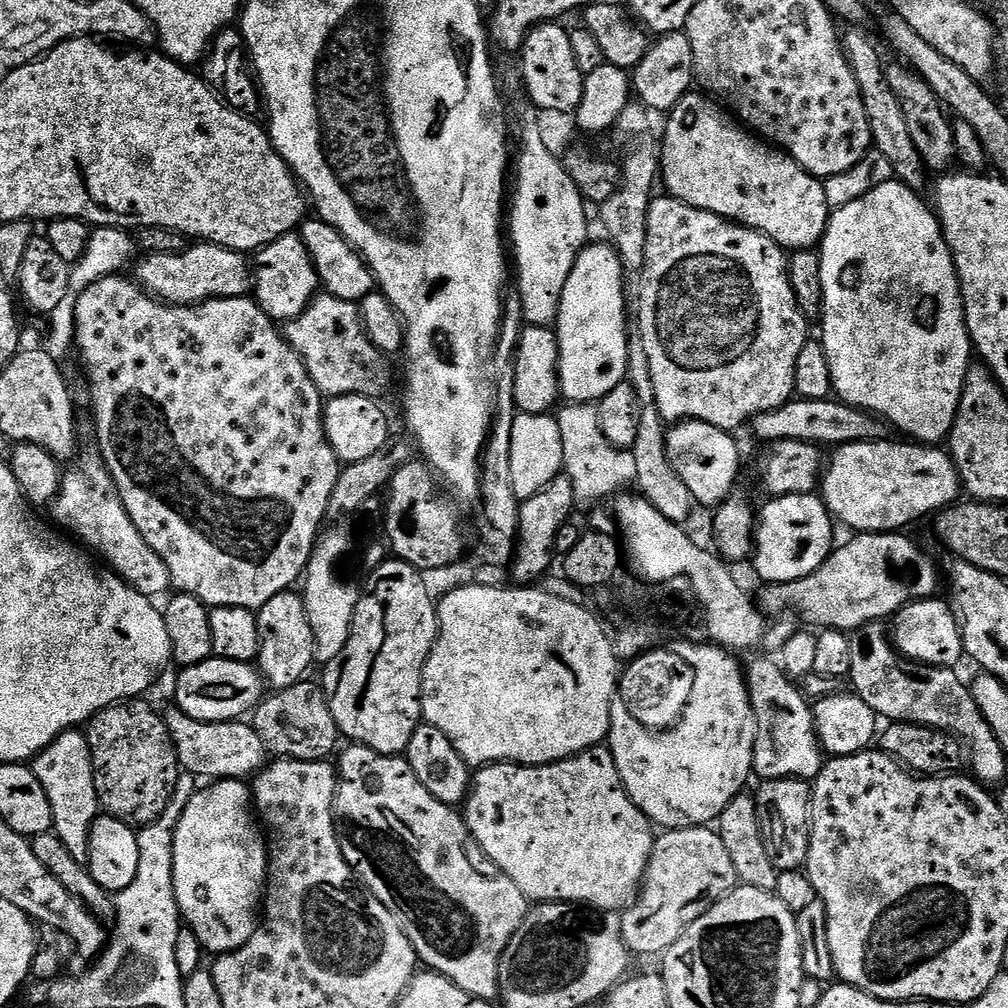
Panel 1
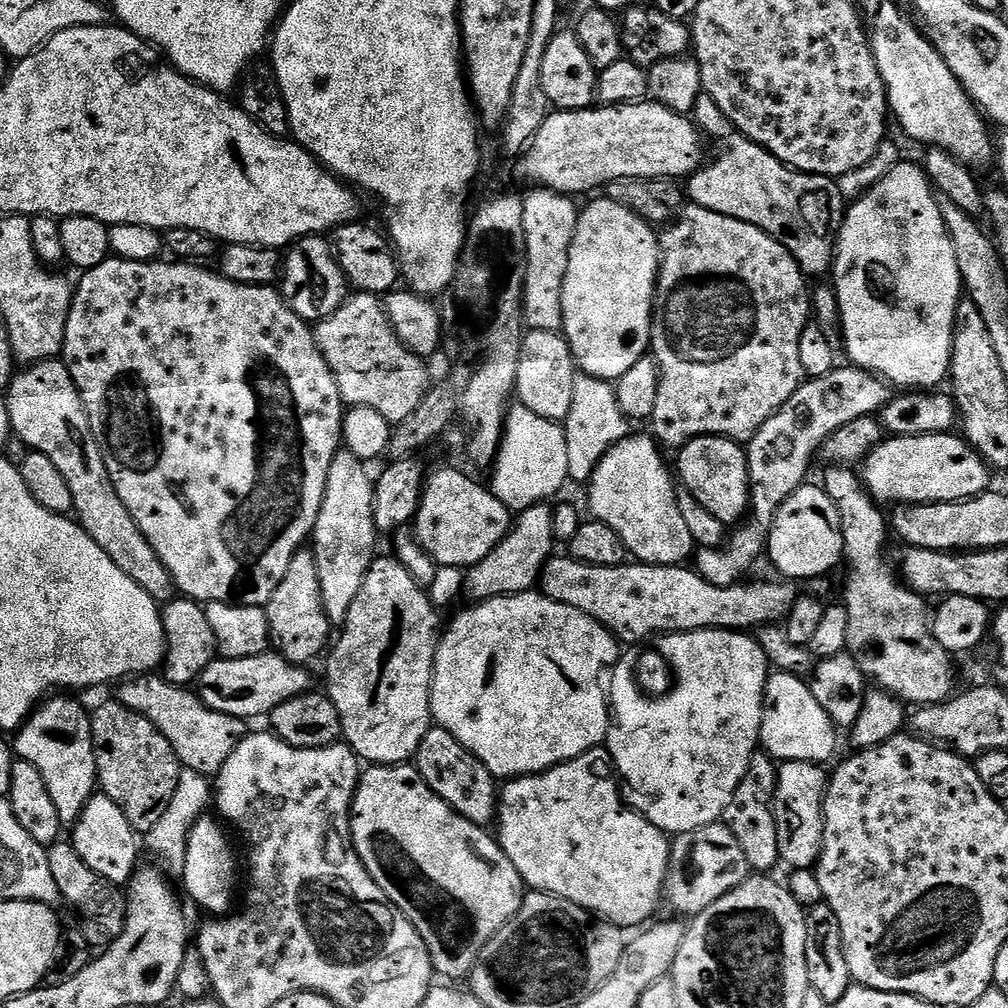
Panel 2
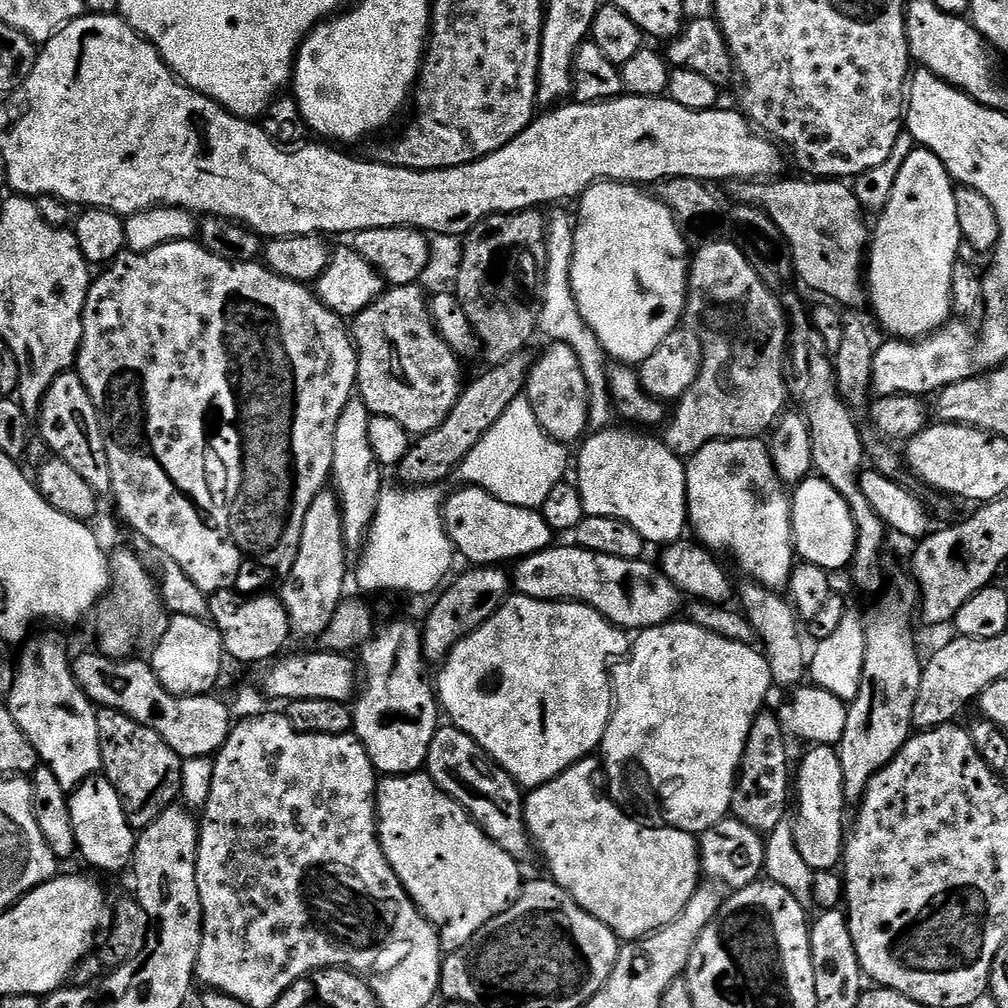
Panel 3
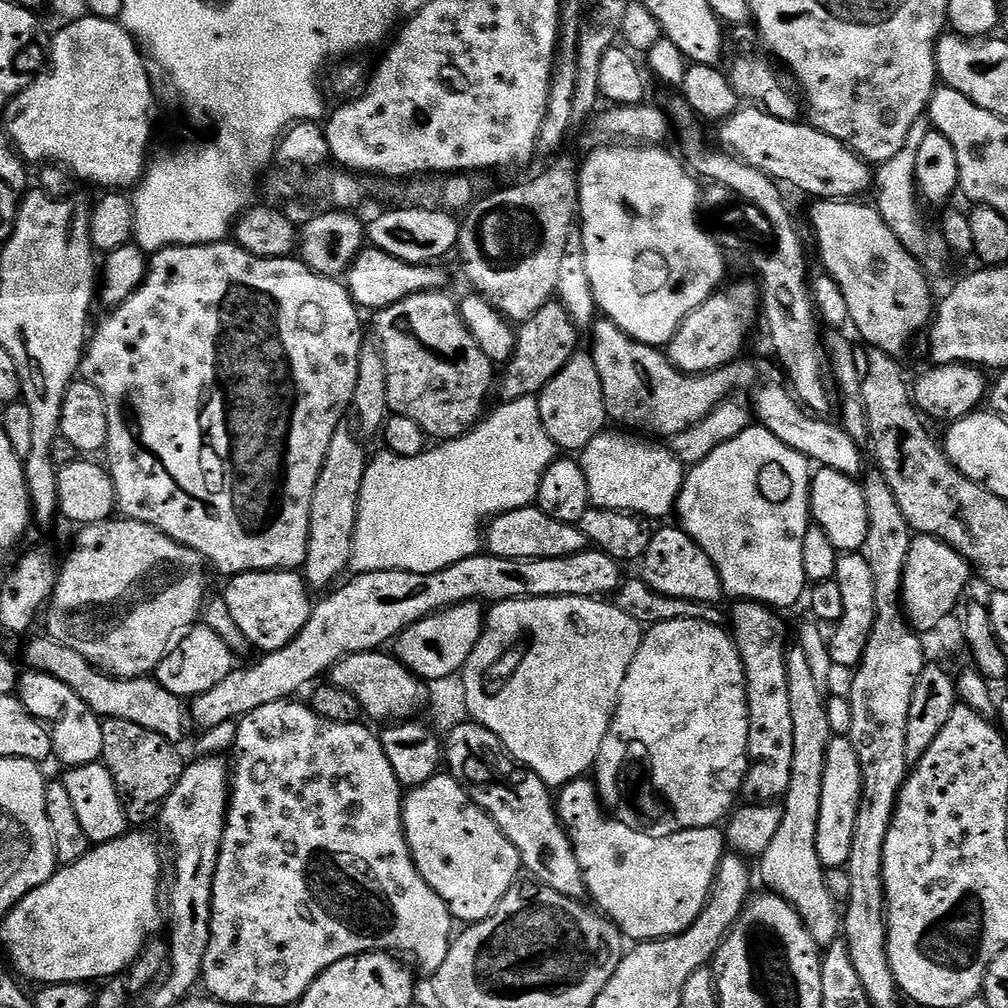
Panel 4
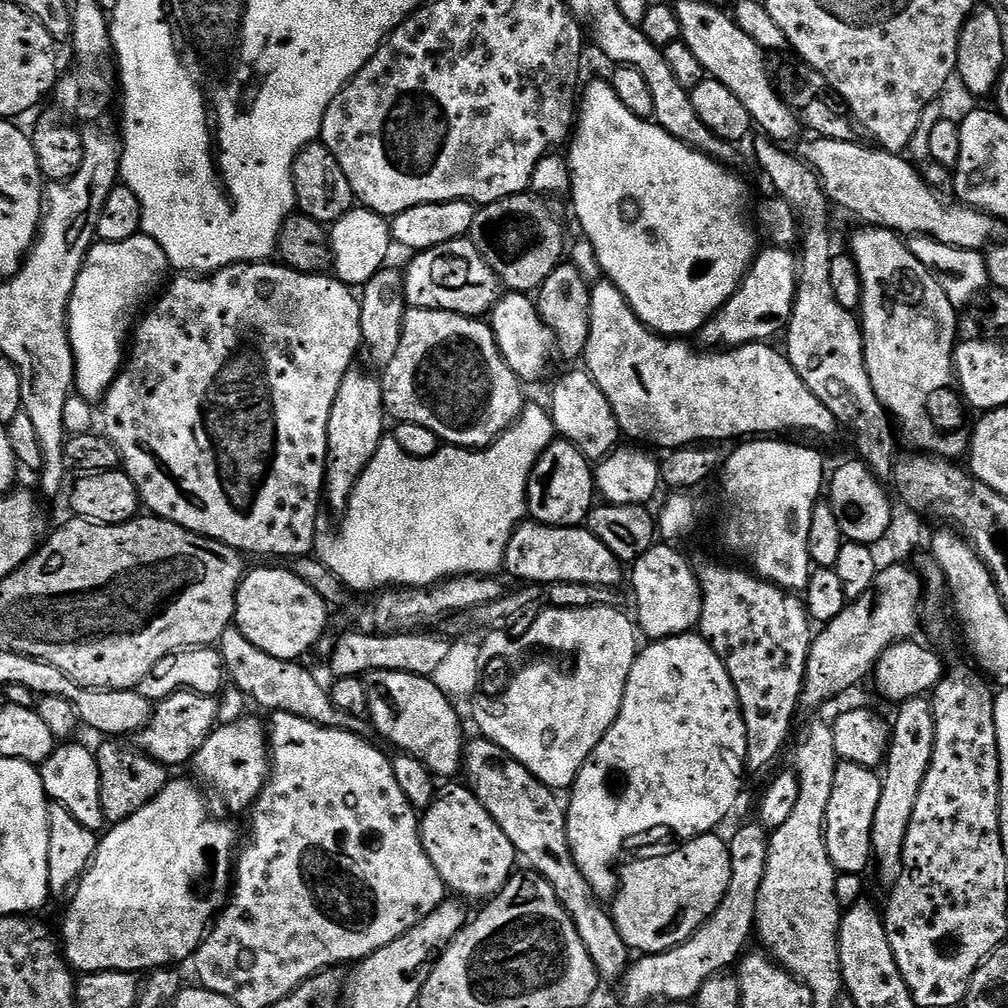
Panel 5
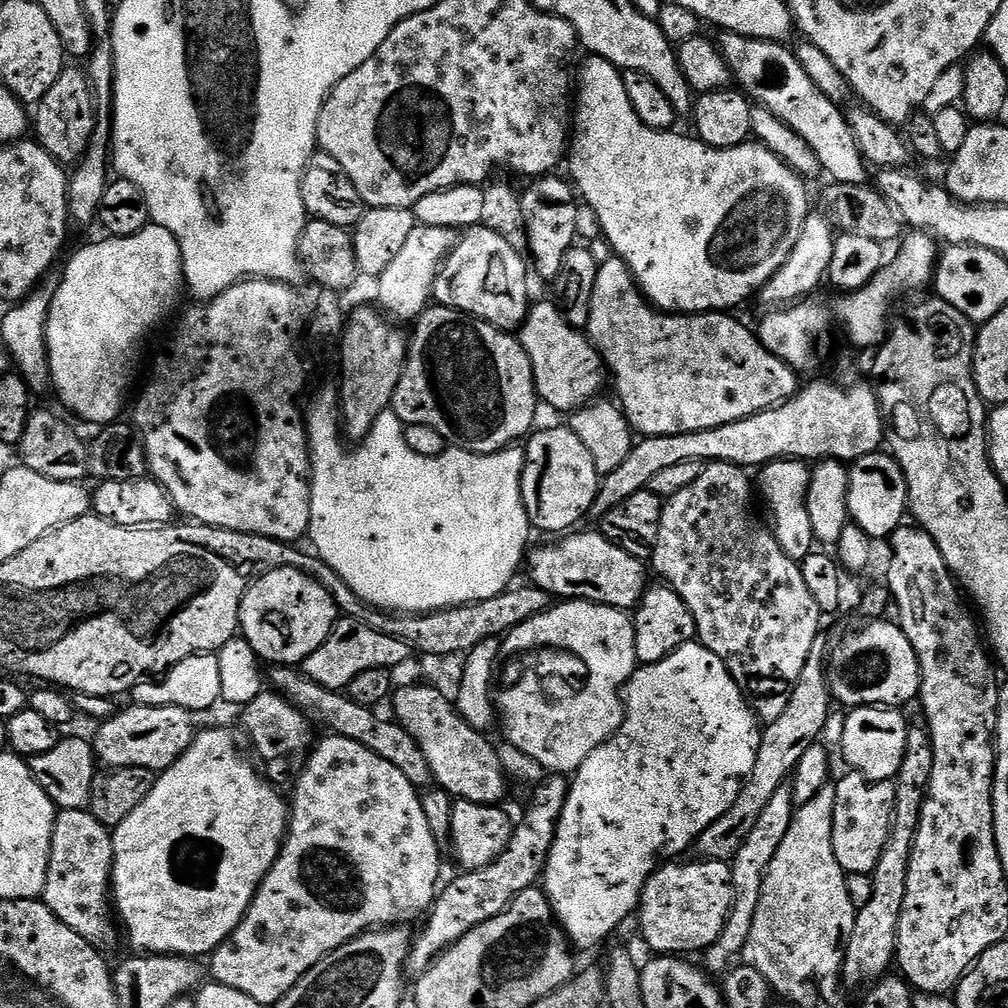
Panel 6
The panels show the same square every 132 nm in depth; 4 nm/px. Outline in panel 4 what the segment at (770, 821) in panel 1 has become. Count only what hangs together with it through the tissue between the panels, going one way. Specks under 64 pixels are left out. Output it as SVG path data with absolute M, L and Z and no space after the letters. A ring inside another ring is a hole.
M833 735L828 742L826 764L822 770L822 794L816 823L816 854L825 869L844 868L848 863L861 792L860 767L854 748L843 735Z

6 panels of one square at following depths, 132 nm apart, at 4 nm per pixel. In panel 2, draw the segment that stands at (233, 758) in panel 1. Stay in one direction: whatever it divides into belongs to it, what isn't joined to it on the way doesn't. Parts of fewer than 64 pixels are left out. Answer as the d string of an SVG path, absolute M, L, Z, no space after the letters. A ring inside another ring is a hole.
M156 674L129 678L123 681L119 688L119 703L142 714L142 718L151 722L166 738L166 742L170 742L184 768L209 778L215 778L220 773L222 766L226 766L230 754L234 754L240 741L250 731L245 721L230 714L222 714L218 710L210 710L195 691L184 686L169 684L167 679Z

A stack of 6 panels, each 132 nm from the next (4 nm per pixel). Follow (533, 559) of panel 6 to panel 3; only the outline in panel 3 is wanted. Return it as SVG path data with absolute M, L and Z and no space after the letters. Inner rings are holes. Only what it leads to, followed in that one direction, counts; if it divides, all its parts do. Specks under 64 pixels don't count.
M464 486L461 489L461 492L454 493L449 500L447 497L446 503L442 508L442 515L446 525L447 539L455 545L458 552L458 547L460 547L460 552L469 560L467 562L469 565L500 566L505 563L503 560L515 562L535 552L541 552L553 547L554 540L552 539L554 539L554 533L552 527L546 522L543 511L514 506L510 502L502 502L498 498L494 498L494 494L490 494L481 488Z

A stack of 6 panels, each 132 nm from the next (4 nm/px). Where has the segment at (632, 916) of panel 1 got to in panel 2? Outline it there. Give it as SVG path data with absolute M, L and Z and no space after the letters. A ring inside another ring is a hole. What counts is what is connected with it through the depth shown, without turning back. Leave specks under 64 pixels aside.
M723 822L702 826L693 832L681 832L671 841L672 862L668 865L666 904L680 918L697 916L706 906L714 906L718 898L730 894L742 882L746 882L750 869L746 853L734 834L730 834Z

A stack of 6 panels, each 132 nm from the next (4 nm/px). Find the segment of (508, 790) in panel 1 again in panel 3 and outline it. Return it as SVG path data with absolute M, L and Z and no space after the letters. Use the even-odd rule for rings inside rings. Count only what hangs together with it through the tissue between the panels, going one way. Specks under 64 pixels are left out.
M595 755L579 760L550 782L531 789L524 796L524 821L535 851L548 863L547 875L562 886L582 910L602 922L621 941L640 940L664 928L682 910L700 887L700 845L691 832L677 828L649 826L633 818L612 801L601 789L606 777L601 761Z

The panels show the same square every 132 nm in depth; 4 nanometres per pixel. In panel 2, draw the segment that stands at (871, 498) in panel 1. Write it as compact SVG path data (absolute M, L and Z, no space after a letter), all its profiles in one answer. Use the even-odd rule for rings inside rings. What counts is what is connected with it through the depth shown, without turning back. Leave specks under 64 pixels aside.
M956 434L888 438L862 465L862 479L868 491L873 500L884 506L971 500L981 492L989 491L988 472L990 465L967 440Z

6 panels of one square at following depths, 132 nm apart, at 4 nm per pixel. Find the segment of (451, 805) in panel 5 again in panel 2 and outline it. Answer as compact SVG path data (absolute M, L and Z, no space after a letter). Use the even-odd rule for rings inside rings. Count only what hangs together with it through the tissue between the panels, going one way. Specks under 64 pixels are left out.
M411 763L406 764L377 764L368 766L360 773L360 781L356 787L356 796L352 799L352 844L356 848L358 858L362 862L362 866L366 866L366 870L370 874L370 878L374 878L374 882L378 882L378 886L382 890L382 894L386 894L386 898L390 898L390 902L398 909L404 917L414 926L414 930L418 930L418 934L422 938L422 942L426 946L426 950L432 959L433 969L437 973L440 972L444 976L449 976L449 981L460 982L463 978L471 977L472 968L476 964L476 959L480 957L480 951L486 946L486 942L494 936L498 930L502 930L502 926L506 926L506 922L510 922L510 918L514 918L514 914L518 914L518 910L524 904L526 895L526 885L522 877L518 874L518 870L514 866L514 862L510 862L510 858L506 858L506 854L500 848L500 841L495 835L492 836L481 825L470 822L466 817L460 816L455 810L439 796L438 793L422 778L422 774Z

